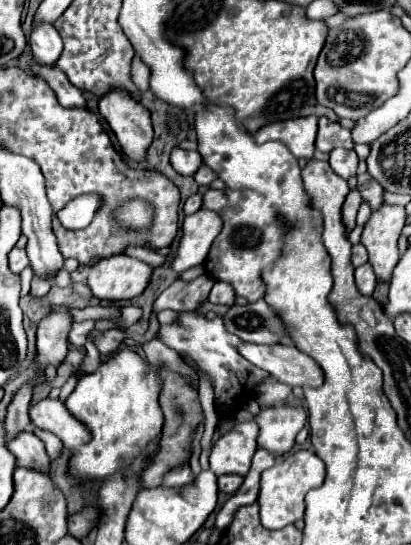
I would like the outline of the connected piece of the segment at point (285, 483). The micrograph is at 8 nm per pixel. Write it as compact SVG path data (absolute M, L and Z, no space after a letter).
M298 451L268 471L262 473L262 485L260 485L260 495L258 495L258 505L260 505L260 519L266 529L284 529L286 525L298 521L304 517L304 497L310 489L316 489L322 485L326 477L326 467L324 461L318 459L312 451Z

